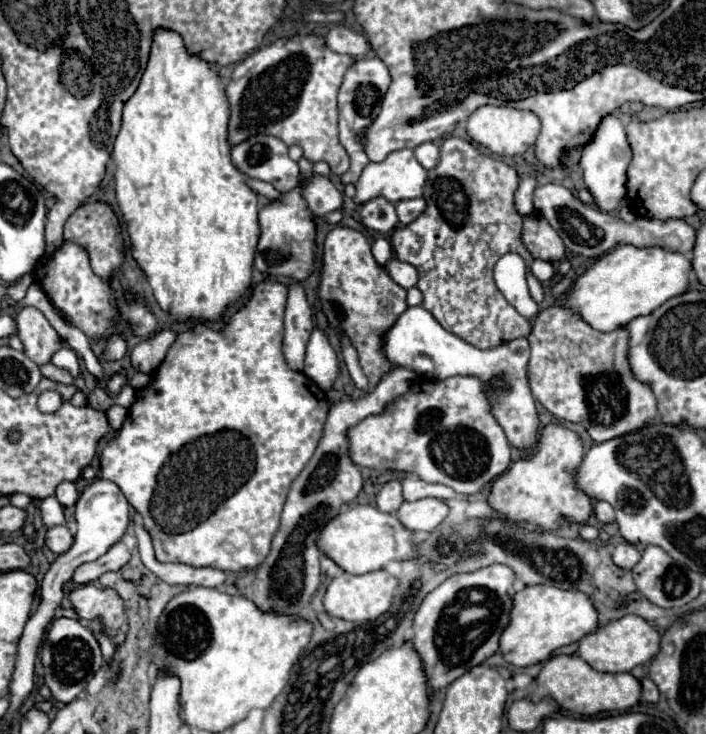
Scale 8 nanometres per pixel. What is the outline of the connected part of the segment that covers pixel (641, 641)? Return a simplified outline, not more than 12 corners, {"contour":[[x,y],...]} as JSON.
{"contour":[[625,615],[579,641],[605,673],[631,671],[659,651],[659,633]]}

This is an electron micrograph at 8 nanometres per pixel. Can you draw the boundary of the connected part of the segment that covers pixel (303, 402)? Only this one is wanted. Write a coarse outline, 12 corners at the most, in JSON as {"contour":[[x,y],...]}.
{"contour":[[275,277],[101,453],[161,563],[255,569],[327,419]]}

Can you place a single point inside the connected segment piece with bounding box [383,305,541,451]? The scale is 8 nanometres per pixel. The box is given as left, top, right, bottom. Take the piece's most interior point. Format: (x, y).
(417, 341)

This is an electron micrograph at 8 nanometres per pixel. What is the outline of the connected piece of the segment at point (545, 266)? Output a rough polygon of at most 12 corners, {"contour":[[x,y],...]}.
{"contour":[[535,261],[531,271],[539,281],[553,277],[553,265],[547,261]]}

